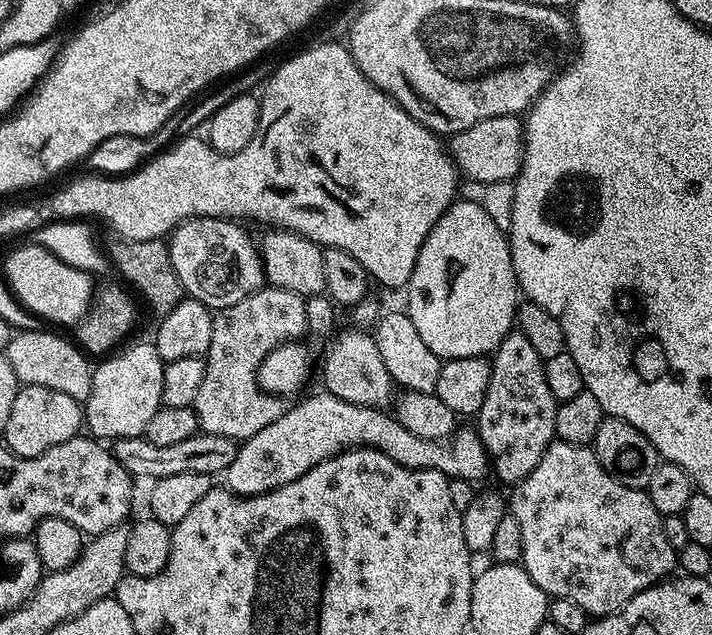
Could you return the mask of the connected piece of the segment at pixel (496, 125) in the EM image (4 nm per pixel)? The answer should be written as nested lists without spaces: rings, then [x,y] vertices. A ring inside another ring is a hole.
[[[499,116],[474,122],[466,130],[456,133],[447,141],[446,147],[456,163],[456,167],[465,181],[473,180],[476,184],[500,184],[503,180],[515,181],[520,173],[520,164],[524,160],[524,126],[520,116]]]

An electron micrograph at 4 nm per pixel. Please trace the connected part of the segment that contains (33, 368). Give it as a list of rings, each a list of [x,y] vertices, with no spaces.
[[[17,331],[6,349],[10,370],[14,370],[17,381],[21,385],[50,386],[50,390],[62,390],[62,394],[70,394],[70,398],[87,401],[94,368],[89,357],[69,340],[52,332]]]

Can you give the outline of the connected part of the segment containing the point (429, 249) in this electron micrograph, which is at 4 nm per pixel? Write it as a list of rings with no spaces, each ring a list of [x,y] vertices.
[[[457,199],[442,214],[442,218],[438,218],[438,222],[434,222],[434,230],[430,230],[430,234],[426,238],[426,242],[422,242],[422,250],[418,250],[418,262],[414,262],[414,274],[410,274],[406,285],[406,293],[408,292],[408,305],[406,311],[410,322],[414,322],[414,326],[418,329],[418,335],[422,338],[422,342],[426,342],[426,346],[430,346],[430,350],[434,350],[434,354],[439,356],[441,361],[453,360],[454,358],[474,358],[475,356],[488,356],[495,353],[497,346],[502,343],[513,331],[516,324],[516,310],[522,303],[522,293],[520,291],[520,283],[514,274],[514,262],[512,261],[512,251],[508,245],[508,238],[505,229],[496,225],[496,220],[483,208],[480,204],[475,204],[472,200]]]

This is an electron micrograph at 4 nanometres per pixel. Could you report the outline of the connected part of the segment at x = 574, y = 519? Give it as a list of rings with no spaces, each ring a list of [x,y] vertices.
[[[556,440],[548,447],[546,454],[542,454],[542,462],[538,462],[538,466],[534,466],[534,470],[530,470],[530,474],[526,474],[526,478],[515,485],[511,492],[510,515],[518,518],[518,527],[522,530],[520,560],[526,574],[530,574],[534,586],[541,588],[548,597],[570,598],[570,602],[578,602],[578,606],[582,606],[582,610],[588,613],[589,617],[599,618],[608,616],[611,612],[620,611],[622,606],[626,606],[626,602],[630,602],[630,598],[634,598],[642,590],[646,590],[651,584],[658,584],[661,580],[671,577],[673,575],[672,567],[674,569],[677,567],[678,553],[672,549],[670,542],[666,542],[664,517],[660,515],[658,510],[654,510],[654,502],[650,502],[647,491],[642,488],[622,486],[622,482],[613,478],[604,469],[602,462],[598,462],[596,453],[591,447],[582,444],[567,444]]]

